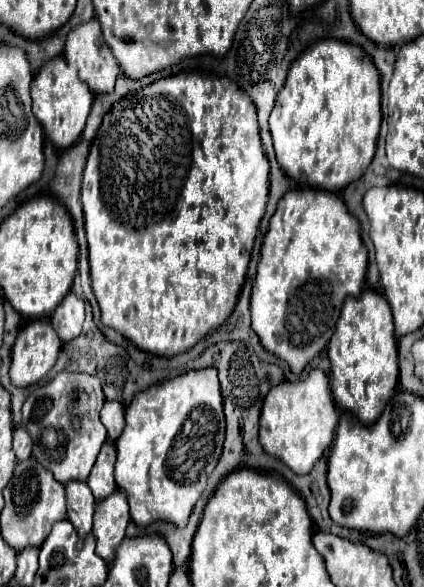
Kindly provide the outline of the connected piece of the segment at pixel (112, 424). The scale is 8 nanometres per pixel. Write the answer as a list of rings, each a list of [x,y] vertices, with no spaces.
[[[105,402],[101,410],[101,422],[107,428],[109,440],[115,442],[121,436],[123,426],[125,426],[125,408],[119,402]]]

